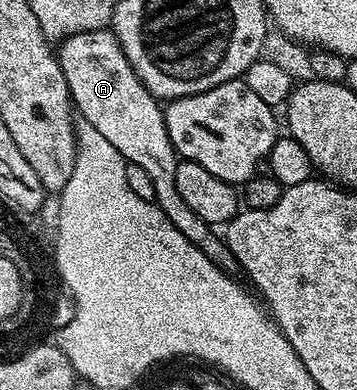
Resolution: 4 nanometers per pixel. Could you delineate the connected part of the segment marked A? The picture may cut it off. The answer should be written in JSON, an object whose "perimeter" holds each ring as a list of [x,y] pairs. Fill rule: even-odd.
{"perimeter":[[[98,28],[94,32],[72,34],[57,45],[56,55],[60,62],[60,70],[64,70],[64,78],[68,82],[70,98],[77,115],[85,123],[91,124],[107,142],[112,142],[112,146],[116,146],[116,150],[120,150],[120,154],[127,164],[141,166],[148,173],[154,191],[153,201],[158,205],[158,209],[170,219],[172,226],[176,226],[176,230],[180,230],[180,234],[184,234],[184,238],[188,238],[188,242],[196,245],[217,268],[222,269],[223,272],[233,273],[236,261],[234,255],[228,250],[225,239],[219,233],[217,236],[214,233],[217,231],[211,225],[206,224],[204,218],[200,218],[200,214],[196,214],[196,210],[191,210],[188,202],[184,202],[184,198],[180,198],[180,190],[176,190],[176,166],[180,157],[172,146],[172,138],[168,138],[168,126],[163,105],[146,89],[144,82],[140,82],[140,78],[132,70],[132,66],[120,46],[120,42],[114,37],[113,31]]]}

